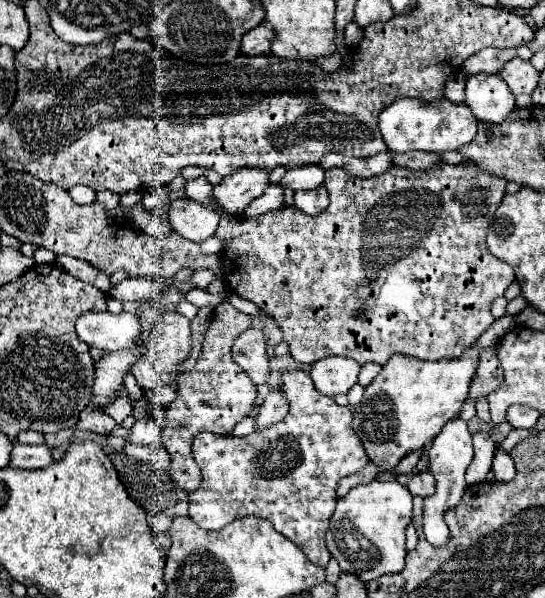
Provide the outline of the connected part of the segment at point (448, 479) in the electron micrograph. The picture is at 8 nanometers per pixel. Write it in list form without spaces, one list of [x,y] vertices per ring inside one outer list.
[[[451,419],[441,429],[441,433],[433,439],[433,445],[427,455],[429,455],[429,471],[433,473],[435,481],[437,481],[437,491],[431,497],[425,497],[423,533],[433,547],[441,547],[441,545],[449,543],[449,527],[443,521],[443,511],[449,507],[455,507],[461,501],[465,487],[467,487],[465,469],[473,461],[473,445],[471,445],[471,435],[467,431],[467,423],[463,419]]]

